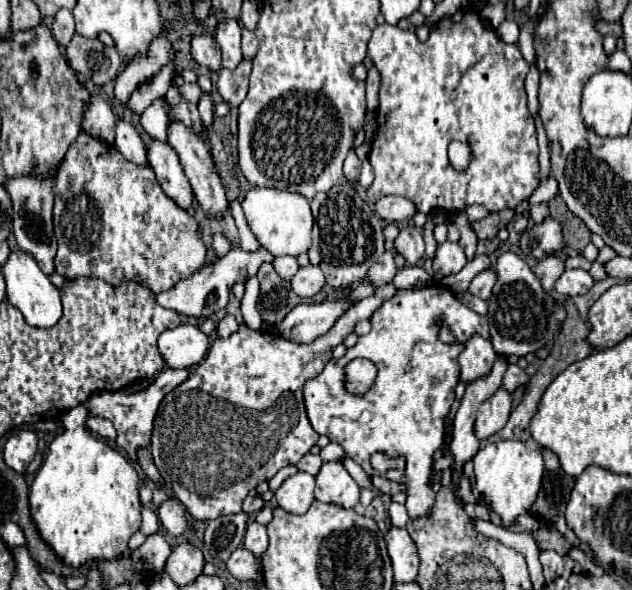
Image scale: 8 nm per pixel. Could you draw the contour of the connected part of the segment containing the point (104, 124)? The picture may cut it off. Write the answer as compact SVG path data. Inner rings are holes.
M91 94L91 98L85 100L81 132L89 132L91 136L95 136L99 140L107 140L107 144L113 142L115 116L113 116L111 106L105 98Z

